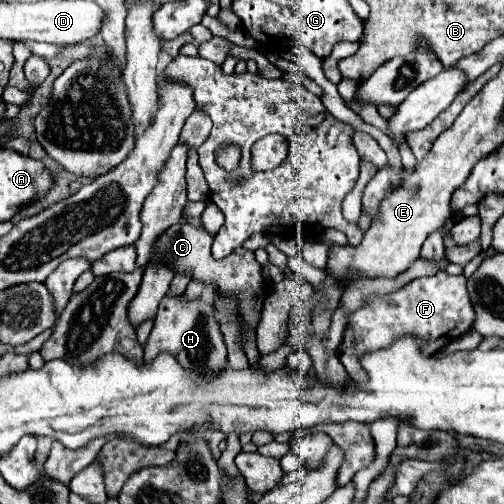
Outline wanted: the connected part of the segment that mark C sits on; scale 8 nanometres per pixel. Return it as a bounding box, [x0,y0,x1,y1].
[150,222,268,330]

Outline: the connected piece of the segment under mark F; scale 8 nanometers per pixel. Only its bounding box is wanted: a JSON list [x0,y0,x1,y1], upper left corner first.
[338,272,474,380]

